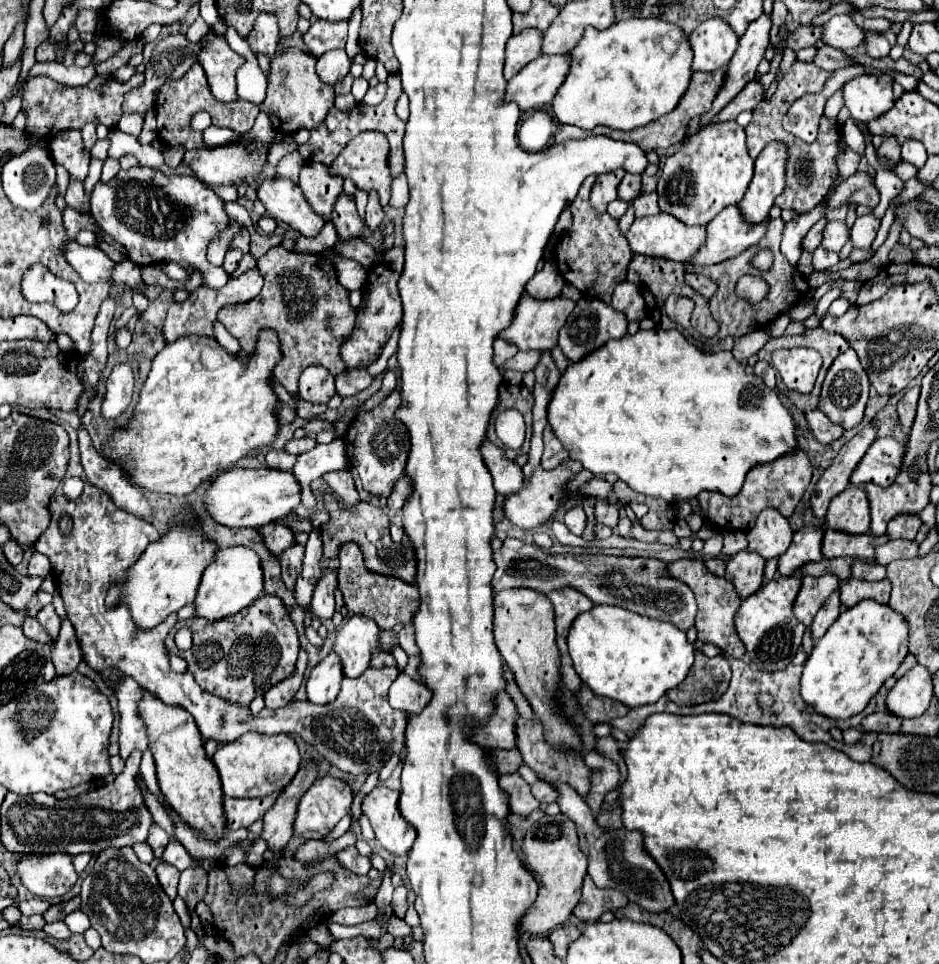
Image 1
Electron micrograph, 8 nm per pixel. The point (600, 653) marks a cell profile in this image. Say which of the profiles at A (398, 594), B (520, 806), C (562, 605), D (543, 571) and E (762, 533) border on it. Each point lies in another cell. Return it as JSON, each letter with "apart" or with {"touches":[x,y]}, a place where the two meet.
{"A":"apart","B":"apart","C":{"touches":[576,617]},"D":{"touches":[643,615]},"E":"apart"}

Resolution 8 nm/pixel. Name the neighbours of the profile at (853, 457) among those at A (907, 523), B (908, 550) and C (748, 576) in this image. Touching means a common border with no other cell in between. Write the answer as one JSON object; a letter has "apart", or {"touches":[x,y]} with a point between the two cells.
{"A":"apart","B":"apart","C":"apart"}

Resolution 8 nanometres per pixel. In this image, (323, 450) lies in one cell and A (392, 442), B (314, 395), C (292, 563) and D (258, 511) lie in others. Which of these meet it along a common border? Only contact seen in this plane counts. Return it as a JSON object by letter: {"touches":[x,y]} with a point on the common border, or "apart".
{"A":{"touches":[346,452]},"B":"apart","C":"apart","D":{"touches":[299,483]}}

